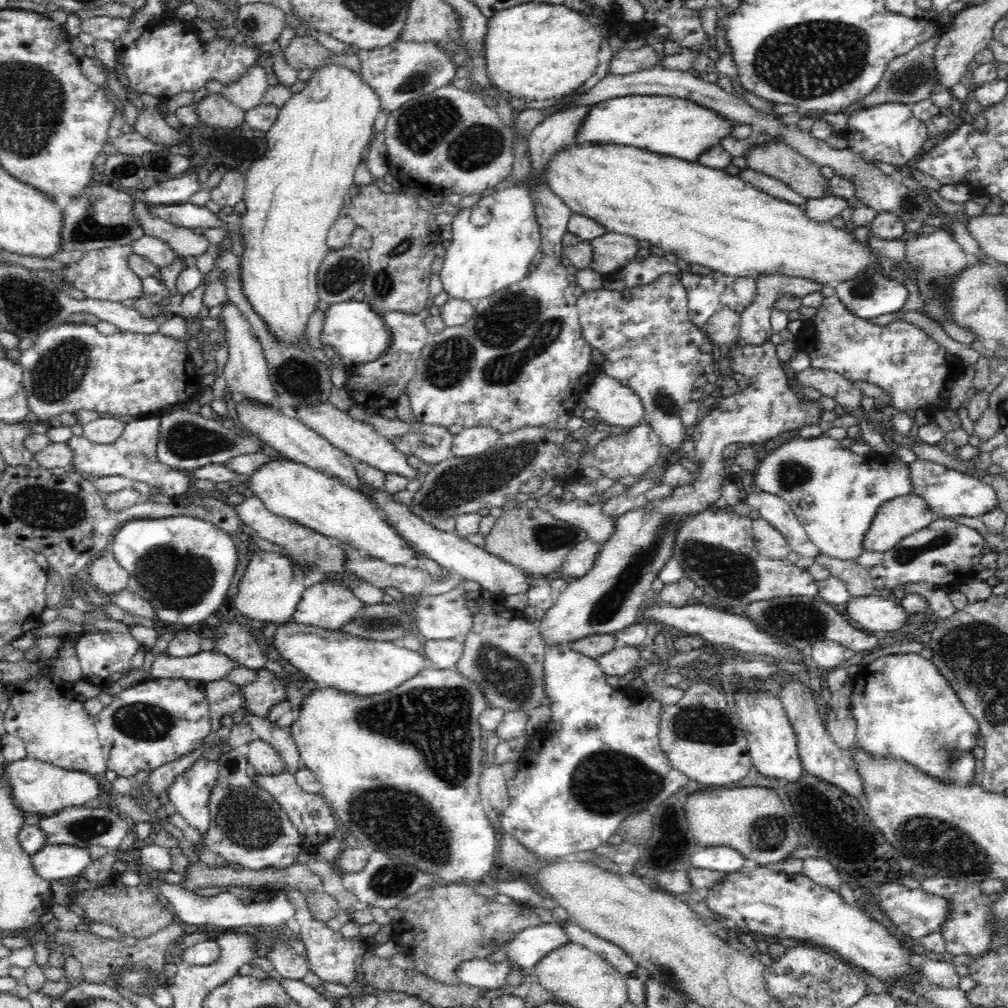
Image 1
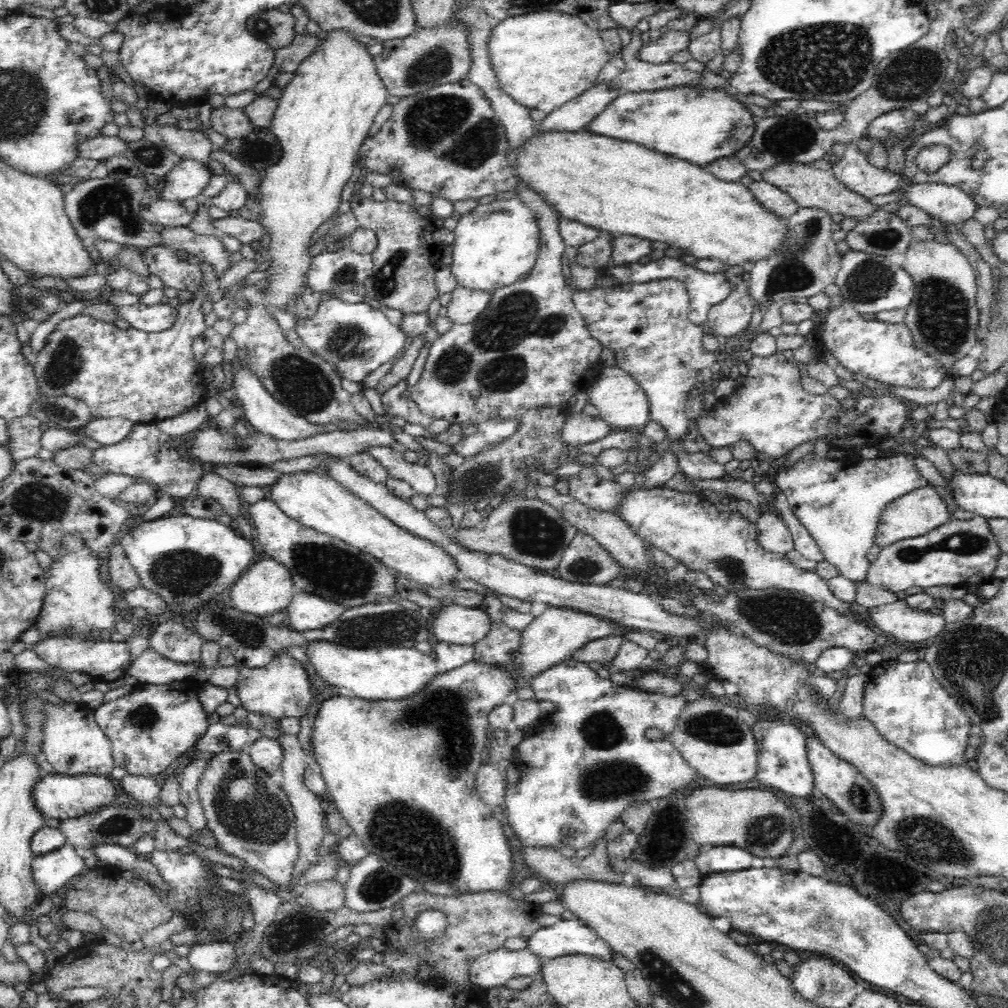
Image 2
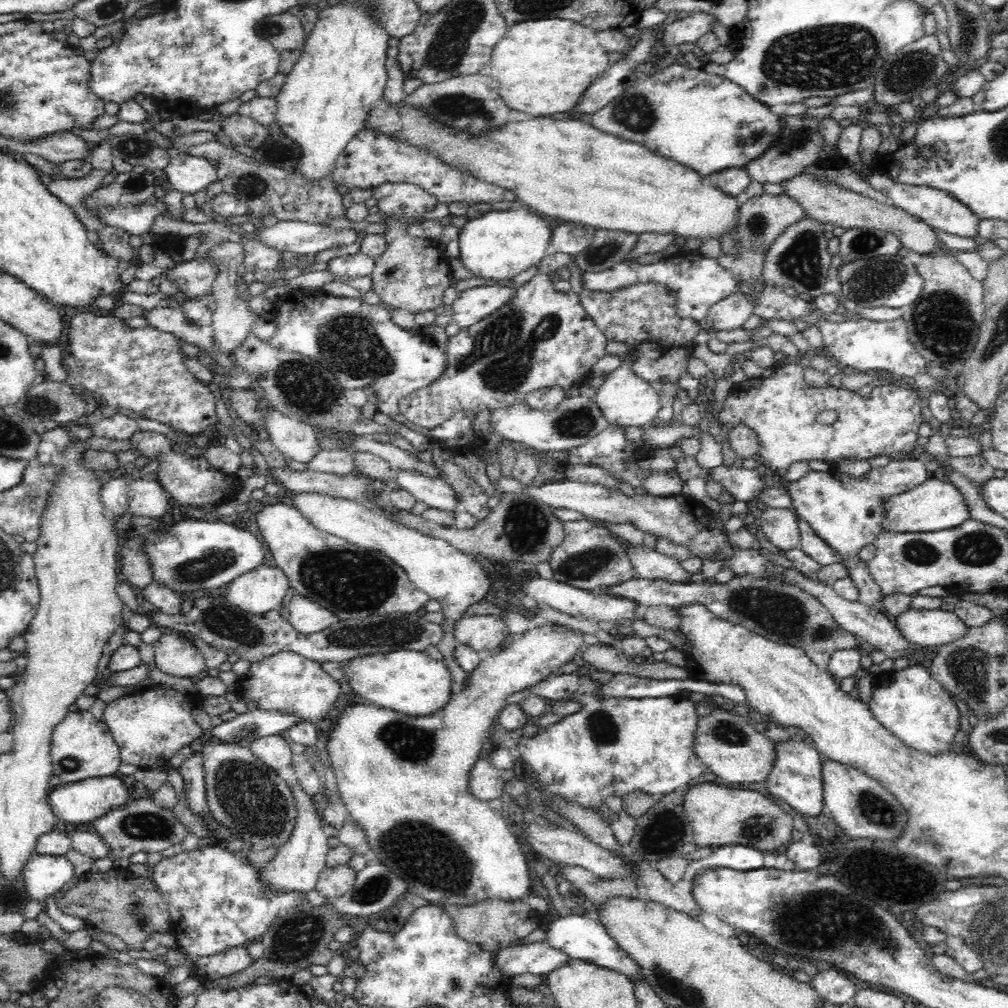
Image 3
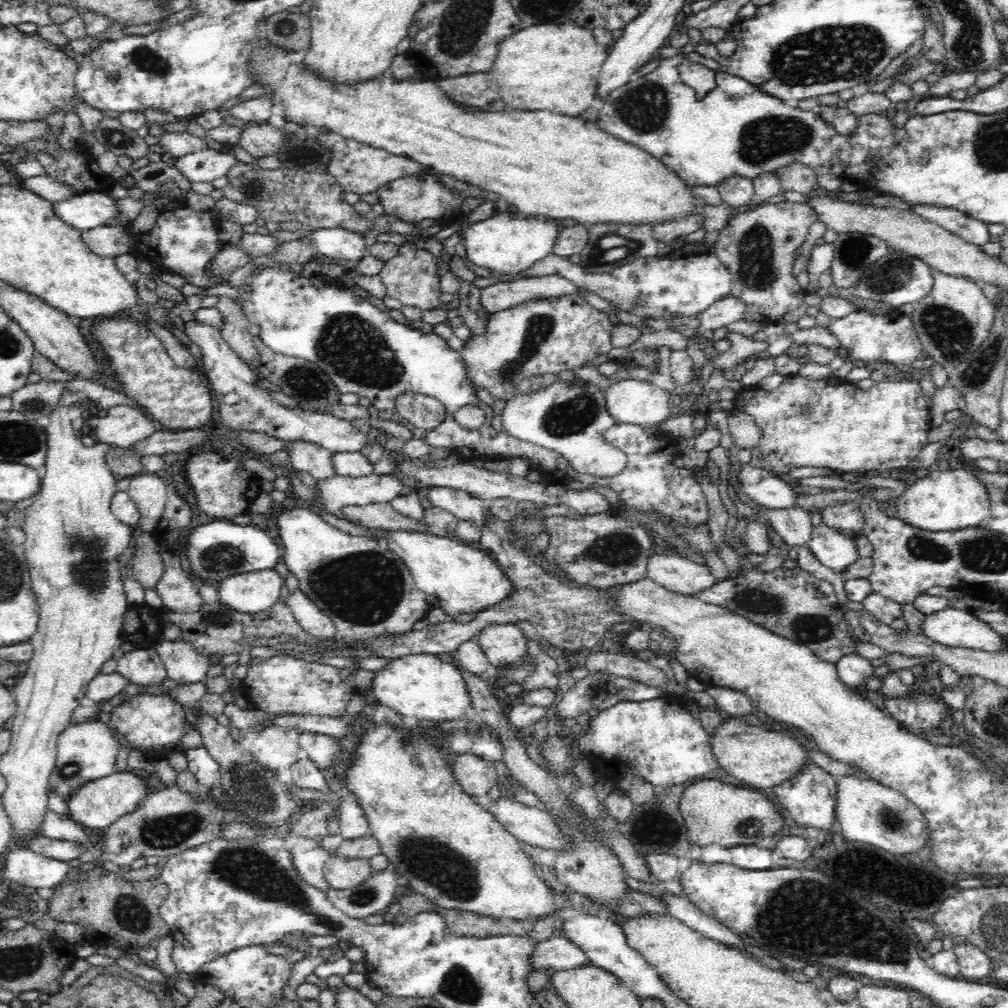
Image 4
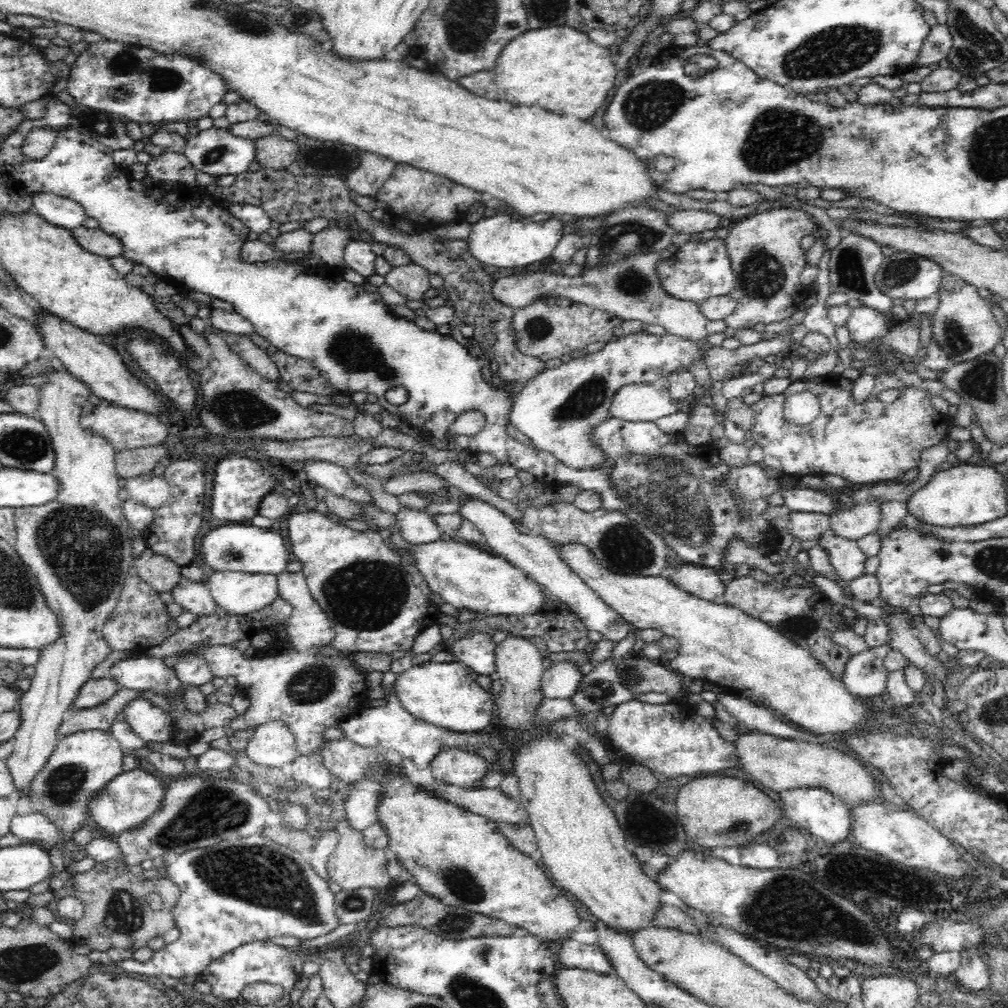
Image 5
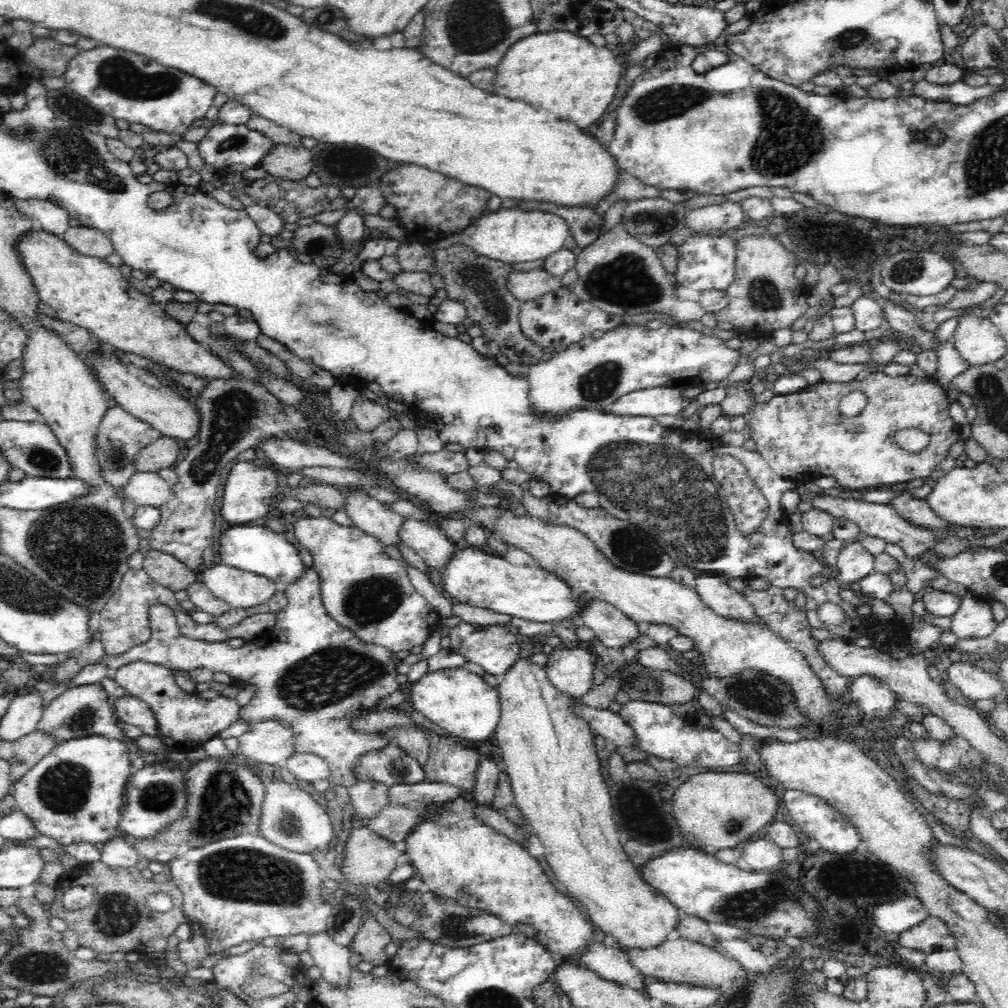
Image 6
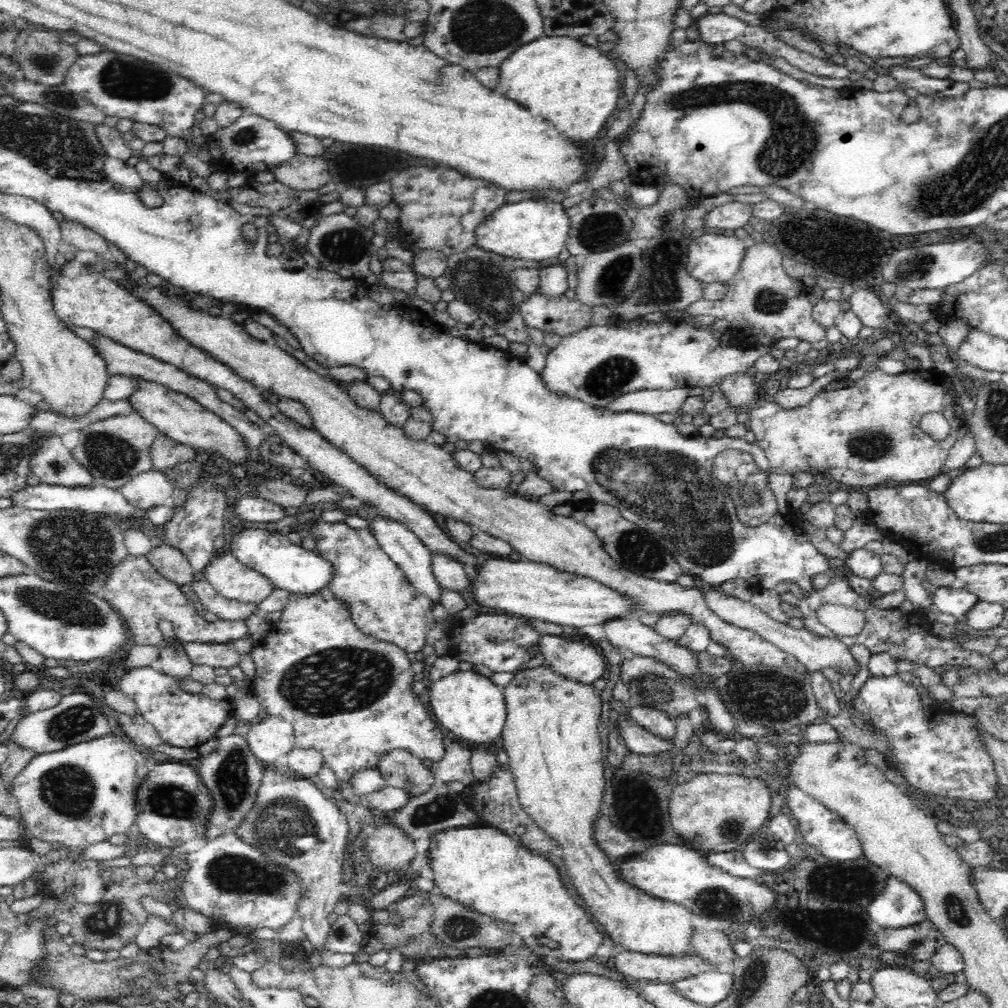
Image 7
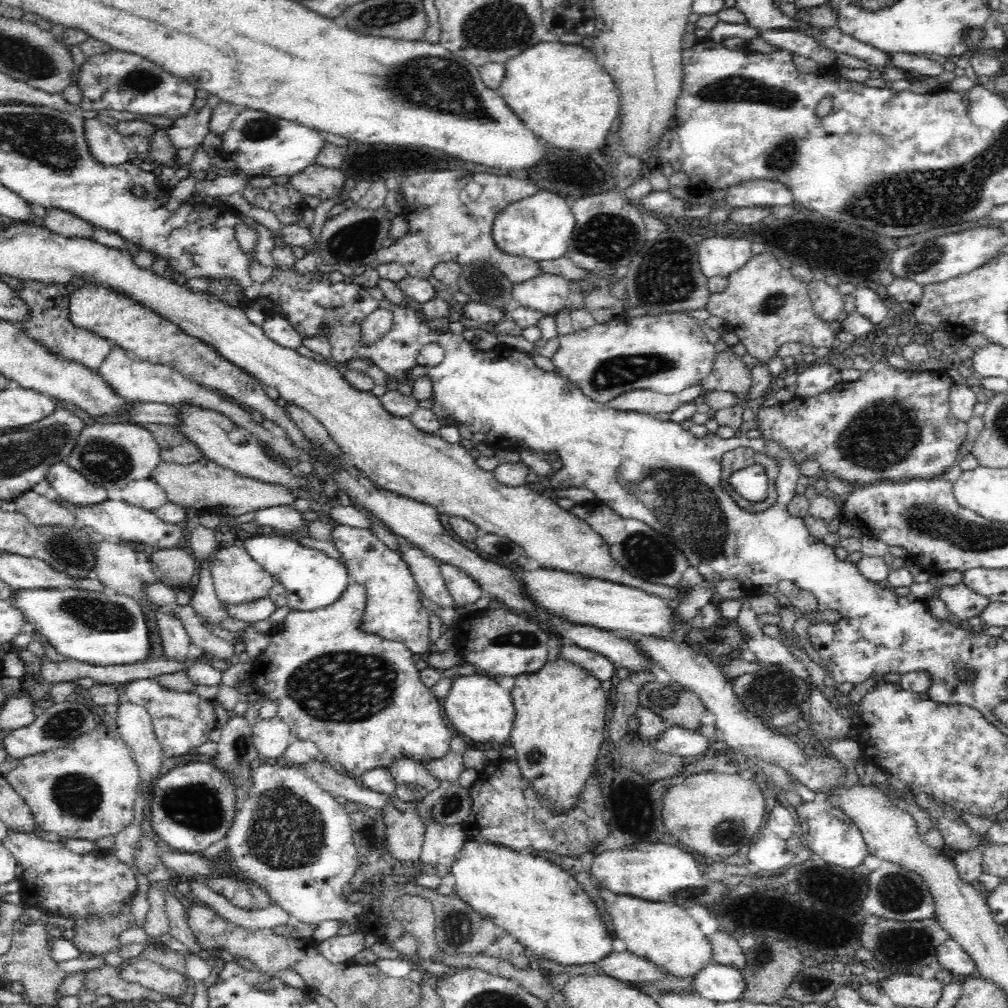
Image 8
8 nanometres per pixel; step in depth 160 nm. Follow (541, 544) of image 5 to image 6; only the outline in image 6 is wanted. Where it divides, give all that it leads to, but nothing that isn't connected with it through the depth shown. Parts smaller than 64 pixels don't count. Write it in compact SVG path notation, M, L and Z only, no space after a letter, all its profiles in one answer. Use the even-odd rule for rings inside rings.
M591 596L591 604L582 612L582 620L595 632L596 638L604 645L622 650L629 642L636 640L639 634L637 623L609 603L596 600Z

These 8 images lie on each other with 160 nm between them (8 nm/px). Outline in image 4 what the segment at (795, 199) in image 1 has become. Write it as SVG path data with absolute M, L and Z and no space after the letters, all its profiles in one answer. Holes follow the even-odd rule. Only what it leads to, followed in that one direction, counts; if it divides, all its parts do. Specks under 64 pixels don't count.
M784 201L764 203L735 214L719 232L714 245L716 255L733 278L732 297L746 303L742 319L756 320L763 325L780 321L786 312L803 306L807 290L792 275L796 249L806 240L808 228L817 214L808 203Z

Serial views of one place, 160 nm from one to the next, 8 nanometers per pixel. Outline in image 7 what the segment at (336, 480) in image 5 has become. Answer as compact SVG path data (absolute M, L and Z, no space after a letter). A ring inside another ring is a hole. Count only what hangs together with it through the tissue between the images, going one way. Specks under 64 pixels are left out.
M372 518L369 532L378 540L382 550L406 573L406 577L412 585L422 592L434 604L440 603L442 592L441 584L436 580L432 570L431 550L426 548L406 526L394 521L384 521L384 519Z

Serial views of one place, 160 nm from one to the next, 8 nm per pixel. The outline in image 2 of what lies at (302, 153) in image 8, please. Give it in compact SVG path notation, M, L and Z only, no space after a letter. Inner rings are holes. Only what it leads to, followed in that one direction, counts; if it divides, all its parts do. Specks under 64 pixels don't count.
M182 159L165 174L161 198L179 203L188 198L201 198L201 192L212 175L208 165L197 159Z

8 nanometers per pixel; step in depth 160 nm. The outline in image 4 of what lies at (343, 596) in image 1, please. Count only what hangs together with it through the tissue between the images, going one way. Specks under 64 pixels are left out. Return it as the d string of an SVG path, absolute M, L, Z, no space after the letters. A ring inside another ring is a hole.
M300 588L289 592L290 596L285 604L290 608L303 632L307 636L318 638L332 638L336 634L336 625L332 619L327 618L318 606L309 600Z

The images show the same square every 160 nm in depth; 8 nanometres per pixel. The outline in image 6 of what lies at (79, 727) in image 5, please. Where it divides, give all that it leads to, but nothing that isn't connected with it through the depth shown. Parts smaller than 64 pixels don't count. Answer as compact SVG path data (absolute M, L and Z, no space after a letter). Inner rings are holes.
M39 730L16 740L13 743L16 764L10 766L10 779L16 784L35 764L48 754L56 743L44 737Z

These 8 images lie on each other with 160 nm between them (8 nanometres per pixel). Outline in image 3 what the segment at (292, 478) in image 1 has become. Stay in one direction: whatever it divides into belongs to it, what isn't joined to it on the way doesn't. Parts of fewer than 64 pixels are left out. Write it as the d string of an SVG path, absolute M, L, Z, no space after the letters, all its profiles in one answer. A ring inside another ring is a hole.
M306 492L294 493L292 505L298 508L318 530L345 539L356 546L384 553L407 572L409 579L418 590L430 599L441 603L446 622L442 627L442 637L437 647L442 652L443 661L454 681L454 690L460 690L465 685L469 673L462 670L457 663L456 648L460 642L454 630L468 607L479 603L484 599L484 594L490 590L488 572L478 562L470 560L465 551L458 550L444 540L431 538L429 535L397 524L387 516L383 516L376 510L365 508L358 502L346 498L333 498L316 492Z

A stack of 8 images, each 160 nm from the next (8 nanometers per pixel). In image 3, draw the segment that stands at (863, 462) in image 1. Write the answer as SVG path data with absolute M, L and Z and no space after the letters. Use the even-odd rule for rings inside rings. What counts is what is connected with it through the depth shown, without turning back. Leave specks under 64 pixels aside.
M916 456L911 459L892 459L882 468L870 468L868 476L862 479L852 478L842 472L809 471L804 478L792 482L787 487L794 505L792 509L798 518L808 522L817 532L820 539L825 540L834 550L842 554L842 562L849 567L849 577L855 582L862 605L878 608L882 602L881 589L868 570L867 562L862 560L858 552L883 532L883 503L892 496L913 490L928 479L925 459Z

